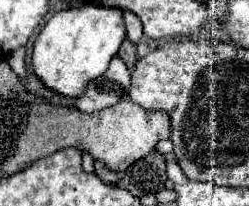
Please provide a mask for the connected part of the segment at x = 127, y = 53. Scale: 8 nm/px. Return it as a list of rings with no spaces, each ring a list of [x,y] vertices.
[[[125,39],[125,43],[119,49],[119,57],[123,57],[123,61],[129,67],[129,71],[133,71],[135,69],[135,61],[137,61],[137,47],[129,39]]]

